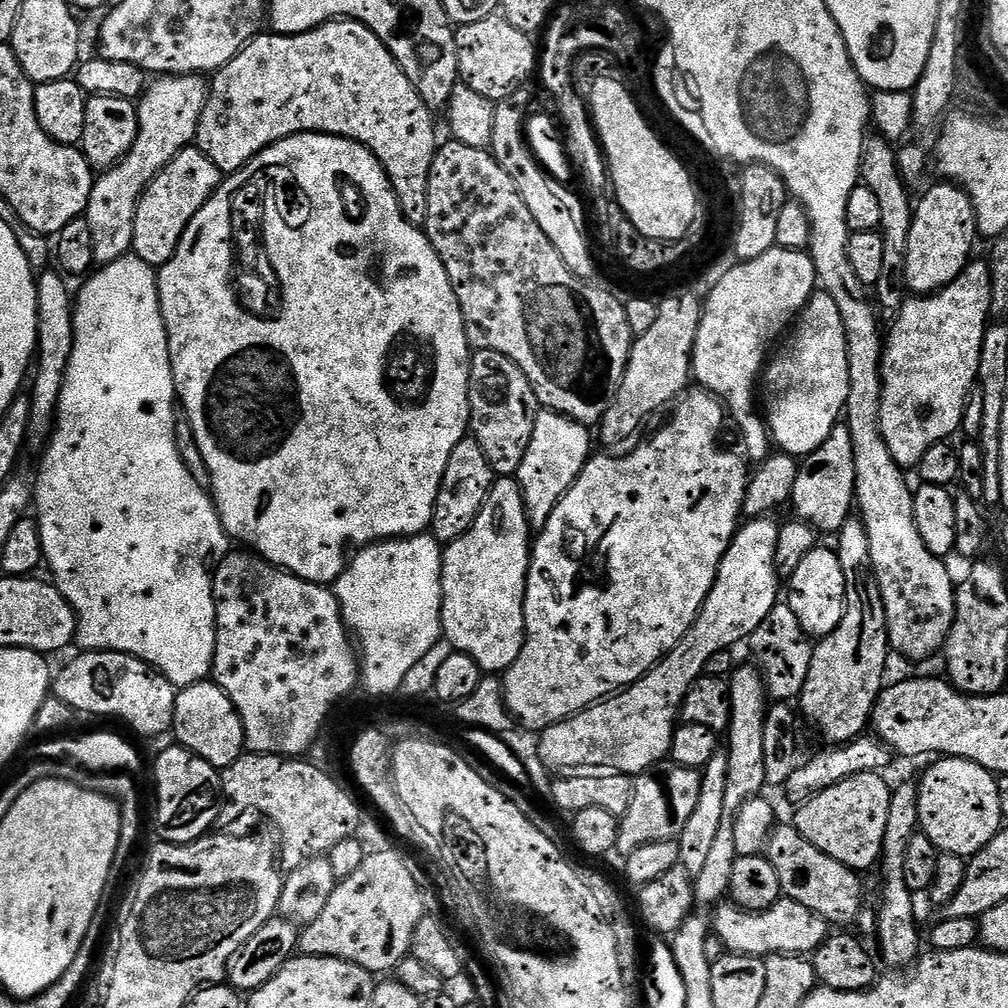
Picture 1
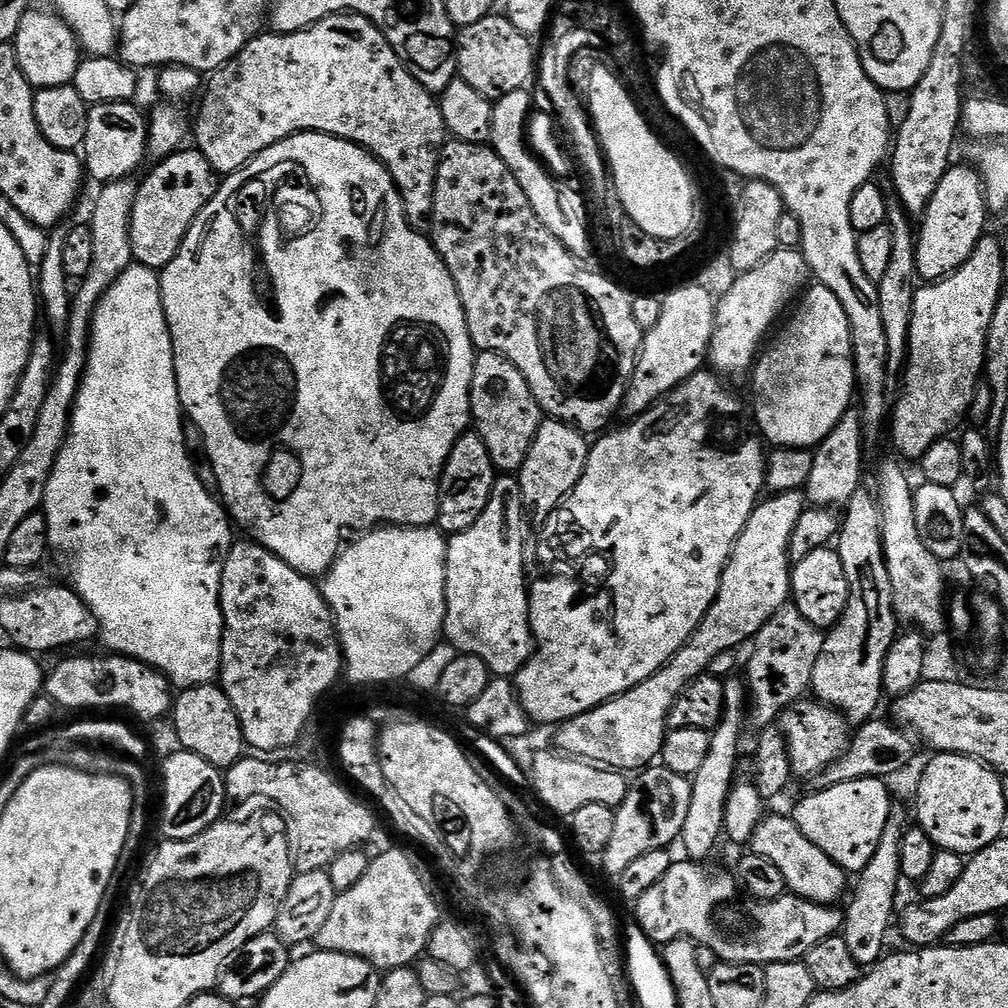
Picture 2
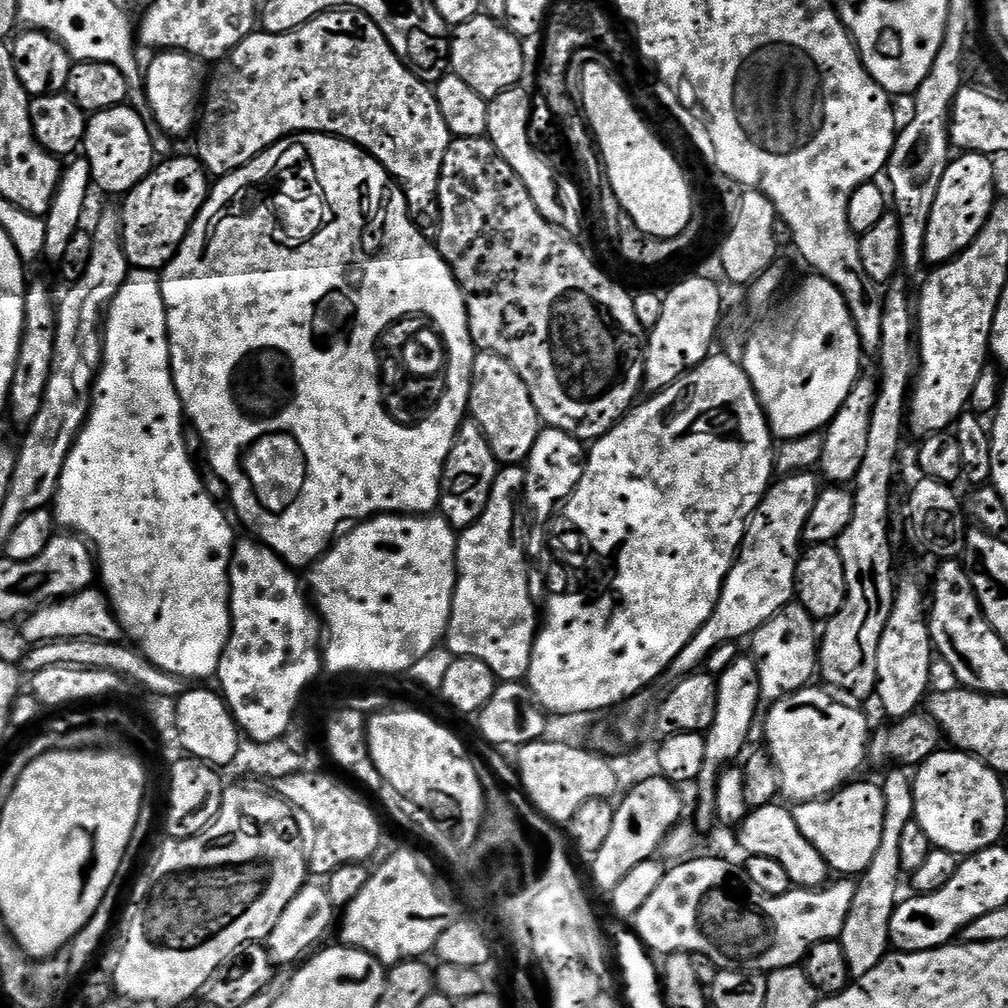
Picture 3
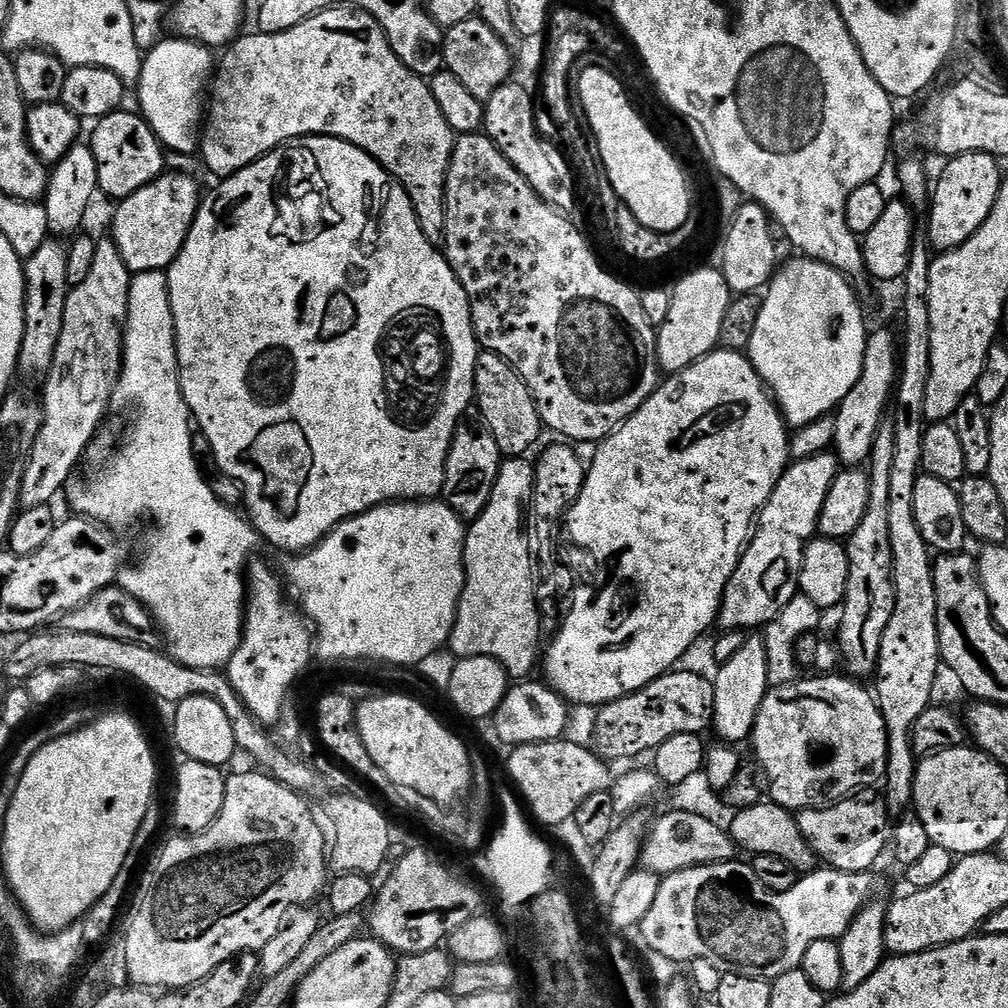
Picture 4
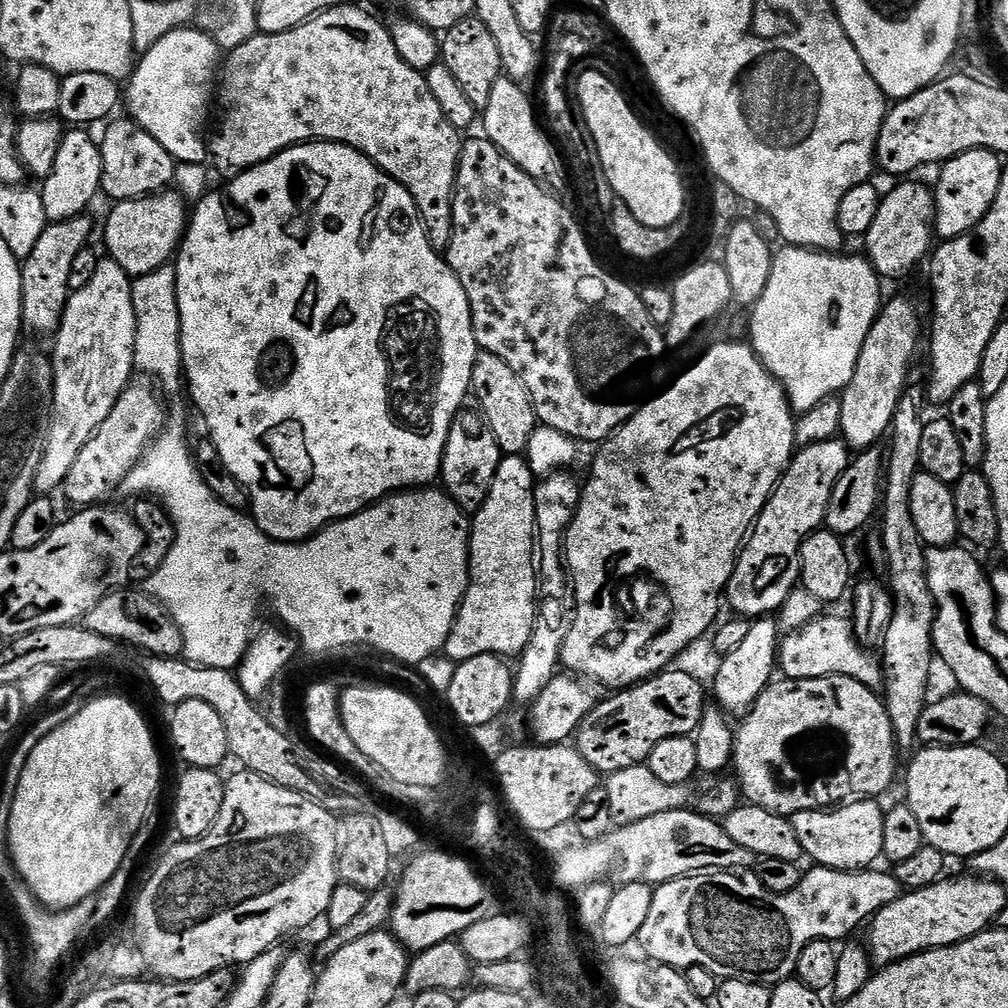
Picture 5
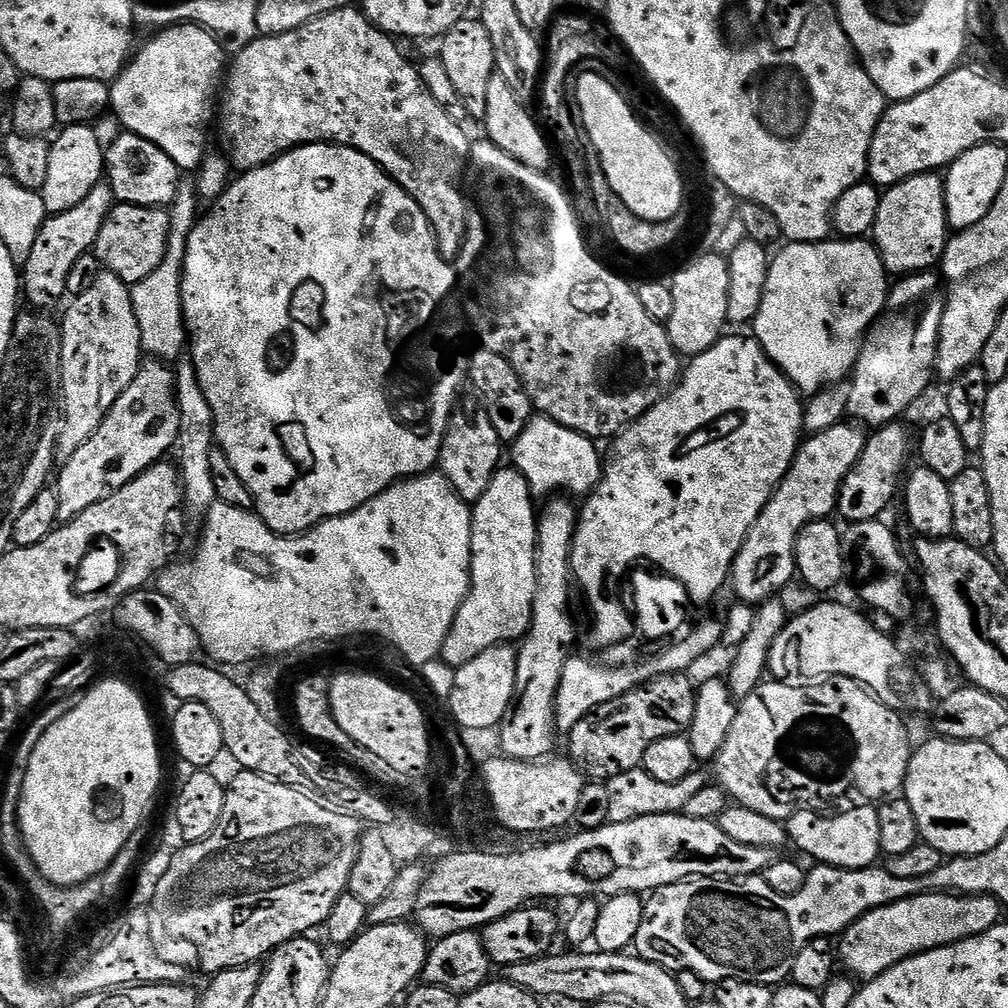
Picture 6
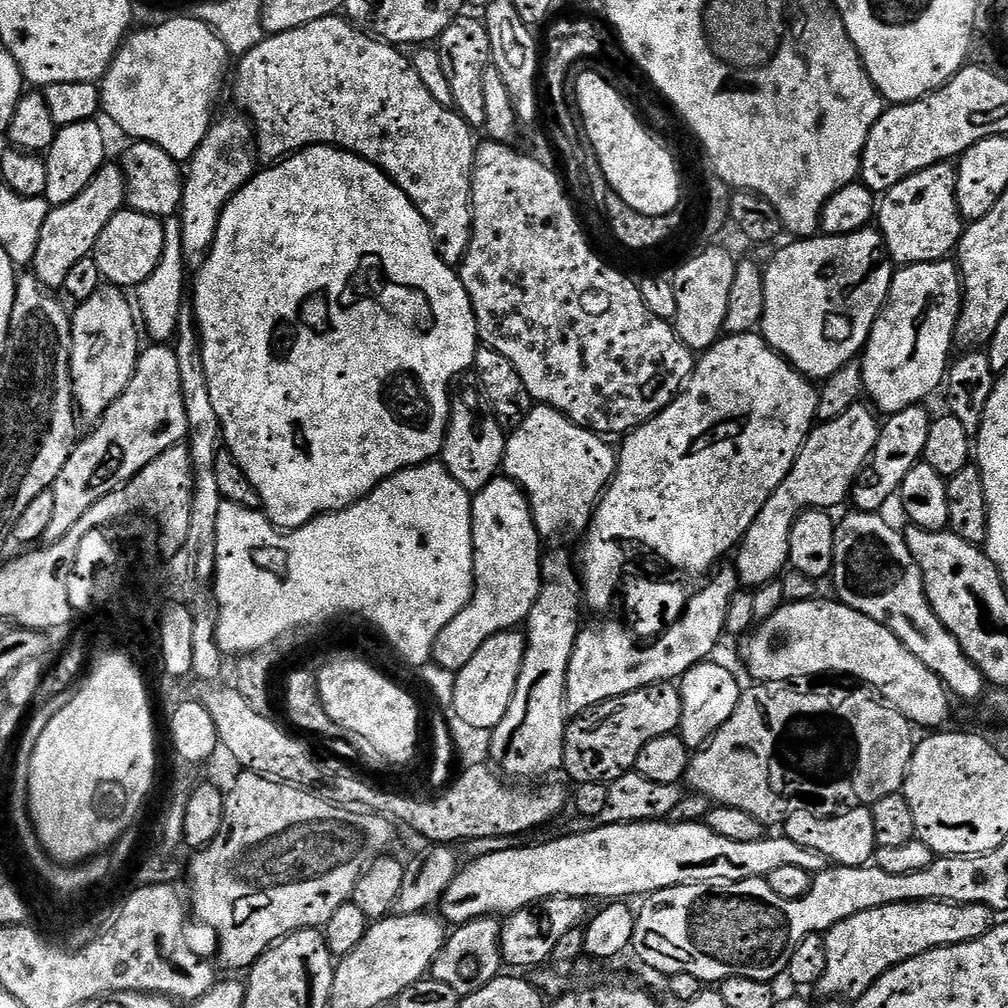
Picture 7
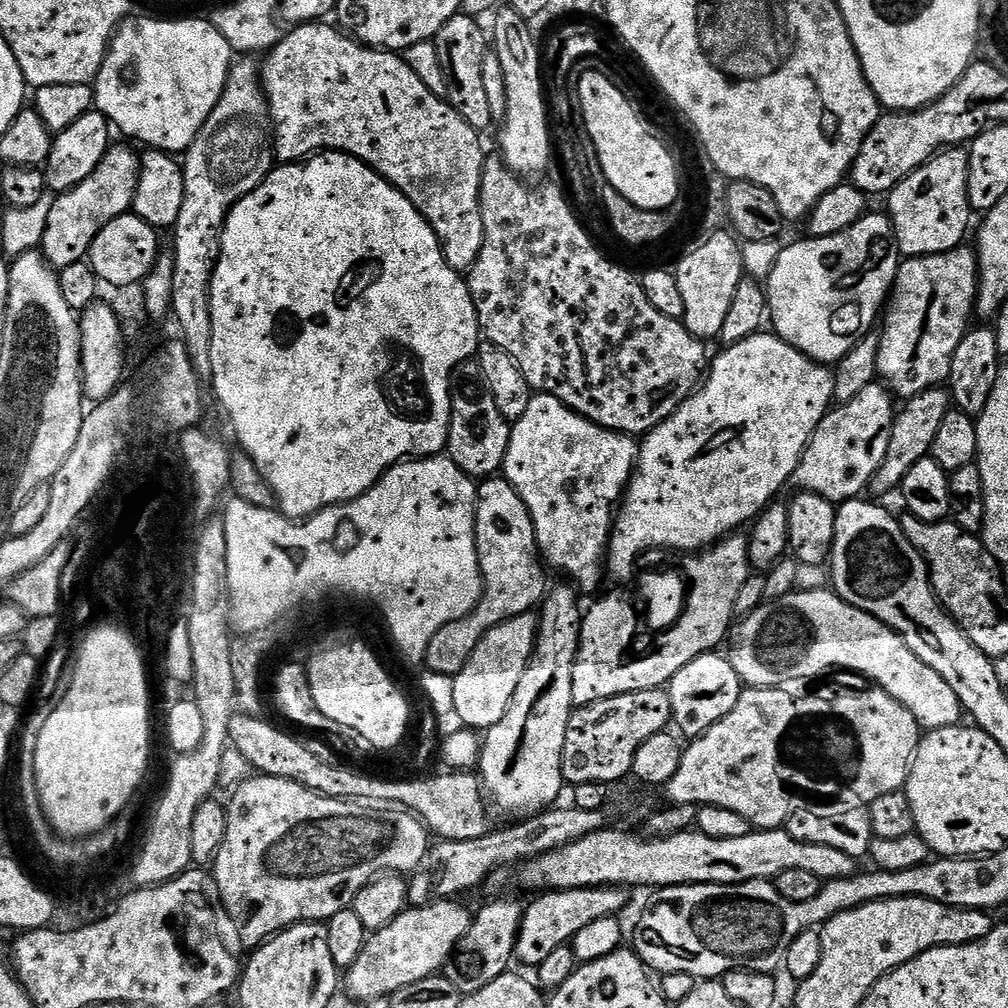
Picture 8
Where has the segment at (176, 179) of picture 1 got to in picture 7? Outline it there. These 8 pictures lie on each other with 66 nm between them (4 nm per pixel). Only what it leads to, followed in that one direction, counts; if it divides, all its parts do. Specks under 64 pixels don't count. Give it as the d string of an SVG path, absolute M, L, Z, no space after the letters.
M121 210L106 222L106 230L98 234L96 249L91 256L98 262L98 270L102 270L105 281L121 290L134 290L154 270L158 270L158 262L164 249L164 220L158 216Z

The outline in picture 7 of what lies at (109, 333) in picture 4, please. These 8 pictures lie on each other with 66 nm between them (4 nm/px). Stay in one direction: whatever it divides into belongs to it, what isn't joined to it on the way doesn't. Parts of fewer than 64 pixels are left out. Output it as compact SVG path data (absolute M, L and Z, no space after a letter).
M102 286L98 291L94 294L90 294L90 298L86 298L85 300L79 301L75 305L74 311L71 313L72 317L72 353L70 354L70 374L72 375L72 395L74 397L75 407L78 409L79 415L81 417L84 416L89 422L95 422L103 416L105 410L112 405L115 400L122 395L122 393L126 390L126 386L130 386L130 378L134 374L134 370L136 369L136 363L138 362L138 358L140 357L140 353L142 351L142 343L140 344L140 336L142 340L142 332L138 327L138 316L134 311L134 304L131 299L128 300L123 291L115 286Z

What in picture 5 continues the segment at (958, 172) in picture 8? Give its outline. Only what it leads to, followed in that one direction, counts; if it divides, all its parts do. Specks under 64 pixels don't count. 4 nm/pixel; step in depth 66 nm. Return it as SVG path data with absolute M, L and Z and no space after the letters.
M900 182L897 188L892 188L889 192L885 191L880 197L880 205L878 206L878 215L874 217L874 223L870 225L870 230L864 237L862 237L862 244L864 244L863 251L866 253L866 258L872 264L872 268L876 271L876 275L883 278L885 281L888 280L900 280L903 276L908 276L920 263L927 261L930 256L930 249L933 247L932 240L934 241L934 221L936 218L936 201L934 199L934 192L931 187L928 188L924 184L904 184L908 182Z

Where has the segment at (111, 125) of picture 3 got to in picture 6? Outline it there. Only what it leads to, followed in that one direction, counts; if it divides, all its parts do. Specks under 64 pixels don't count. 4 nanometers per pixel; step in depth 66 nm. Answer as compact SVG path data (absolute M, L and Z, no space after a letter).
M127 130L119 134L104 154L106 182L112 187L113 197L121 204L167 209L174 202L174 194L178 194L182 170L154 142L146 142L146 138Z

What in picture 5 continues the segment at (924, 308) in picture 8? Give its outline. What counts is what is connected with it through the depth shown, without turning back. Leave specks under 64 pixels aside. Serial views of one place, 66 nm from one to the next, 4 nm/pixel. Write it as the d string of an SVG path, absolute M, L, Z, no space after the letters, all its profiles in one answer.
M896 296L885 303L880 314L862 342L854 378L839 397L842 402L840 436L849 449L863 450L879 445L891 429L892 419L905 388L910 383L908 371L920 348L920 339L926 336L926 320L920 317L920 308L908 296Z

